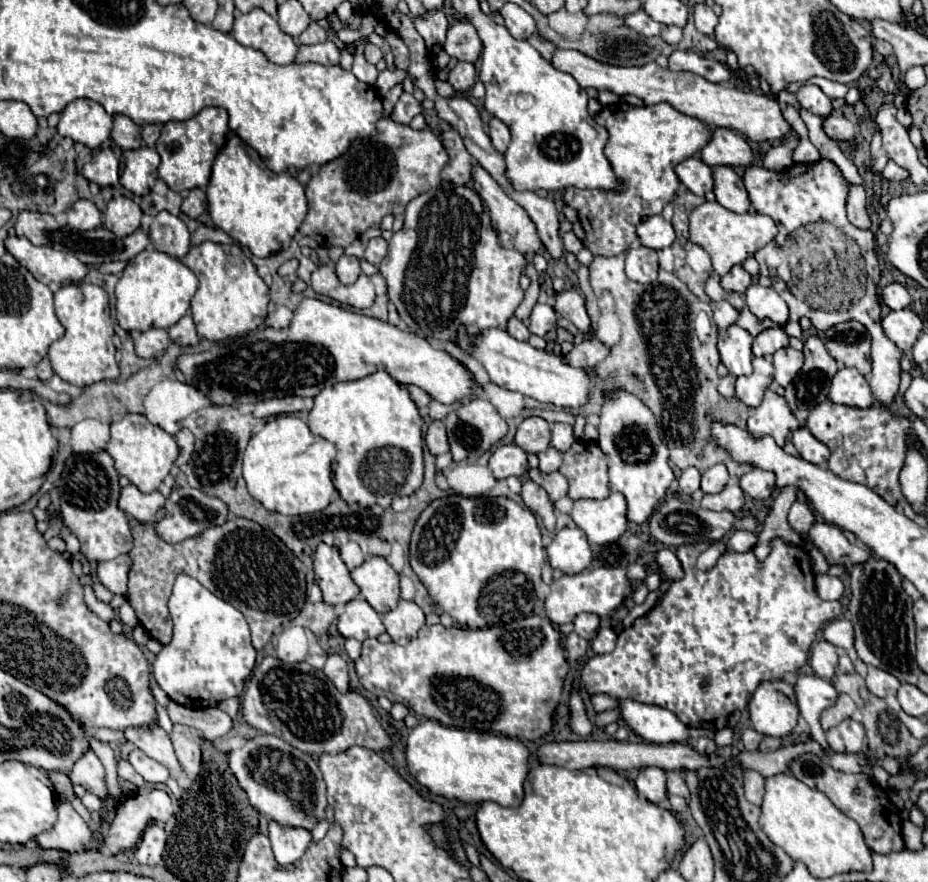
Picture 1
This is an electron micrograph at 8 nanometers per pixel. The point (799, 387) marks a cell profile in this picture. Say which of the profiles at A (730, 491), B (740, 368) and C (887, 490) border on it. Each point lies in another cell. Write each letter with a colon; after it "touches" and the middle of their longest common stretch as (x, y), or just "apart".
A: apart
B: apart
C: touches (813, 408)

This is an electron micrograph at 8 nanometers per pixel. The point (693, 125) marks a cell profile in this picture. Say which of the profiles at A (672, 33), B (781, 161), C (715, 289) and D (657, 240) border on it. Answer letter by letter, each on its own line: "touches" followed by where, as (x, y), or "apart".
A: apart
B: apart
C: apart
D: touches (636, 231)

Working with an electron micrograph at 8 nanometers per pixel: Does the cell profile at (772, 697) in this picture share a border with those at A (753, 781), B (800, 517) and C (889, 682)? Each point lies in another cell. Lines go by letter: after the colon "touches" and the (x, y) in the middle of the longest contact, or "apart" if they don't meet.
A: apart
B: apart
C: apart

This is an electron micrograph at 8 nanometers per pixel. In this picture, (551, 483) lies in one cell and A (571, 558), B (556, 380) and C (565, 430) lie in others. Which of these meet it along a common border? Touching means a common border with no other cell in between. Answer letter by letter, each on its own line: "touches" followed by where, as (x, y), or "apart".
A: apart
B: apart
C: apart

